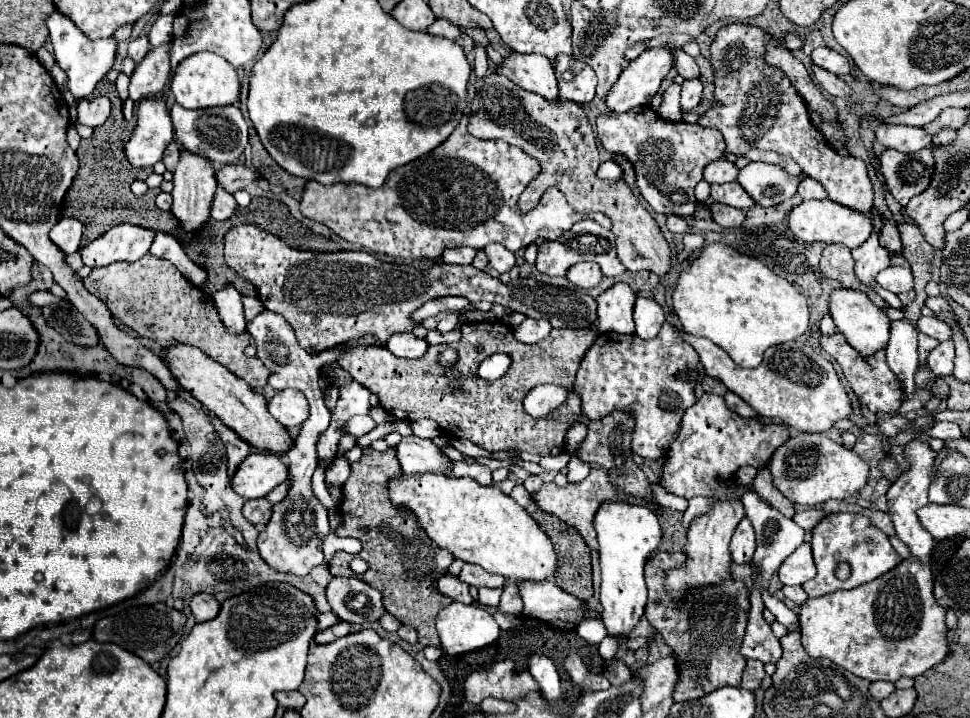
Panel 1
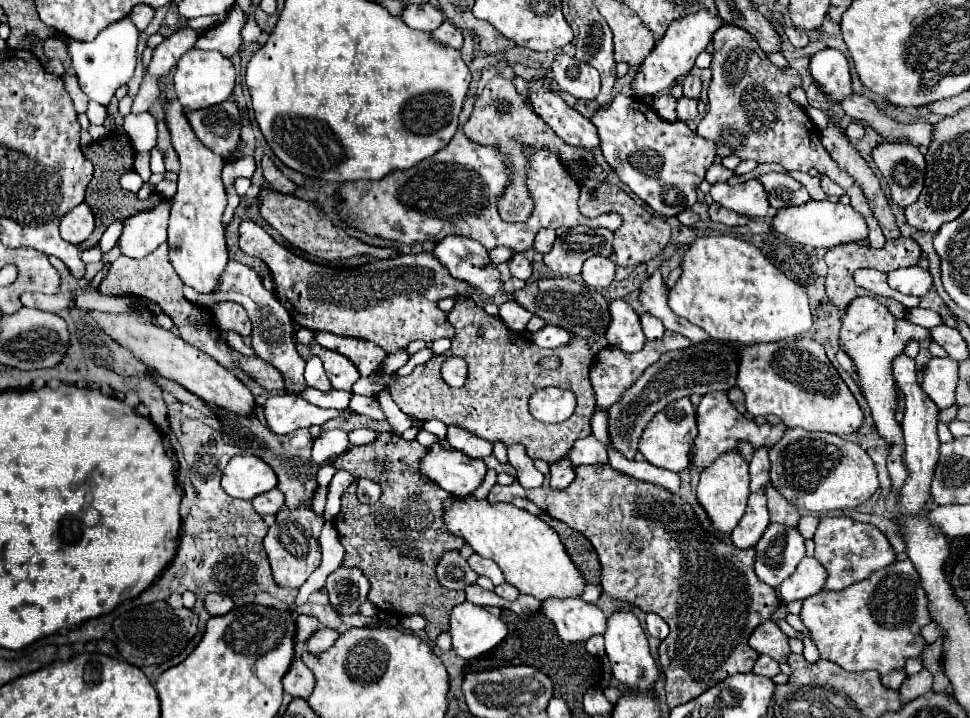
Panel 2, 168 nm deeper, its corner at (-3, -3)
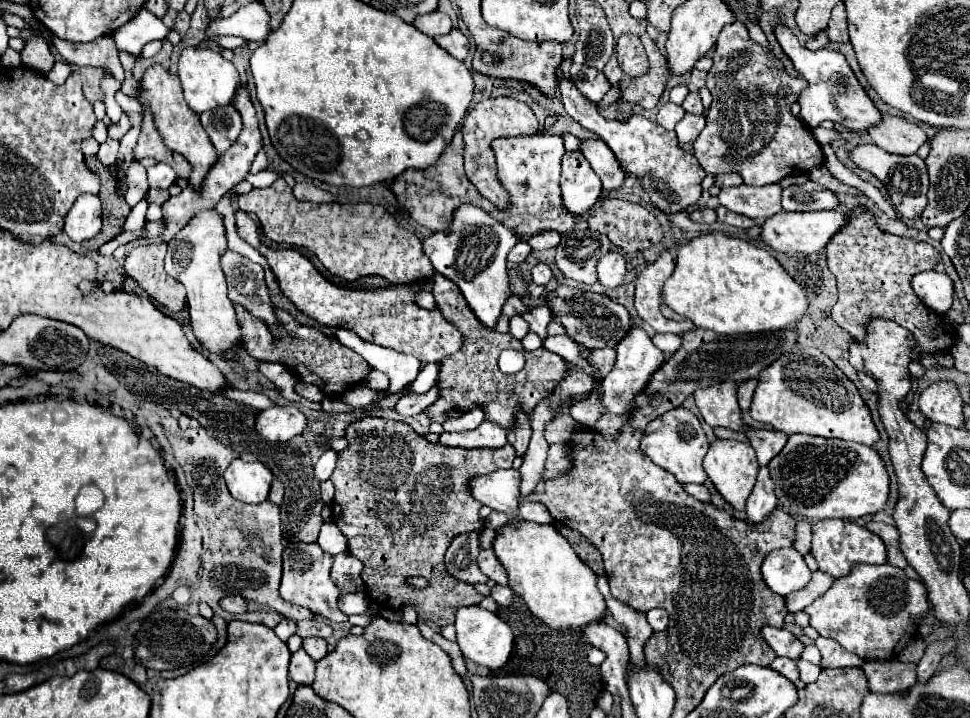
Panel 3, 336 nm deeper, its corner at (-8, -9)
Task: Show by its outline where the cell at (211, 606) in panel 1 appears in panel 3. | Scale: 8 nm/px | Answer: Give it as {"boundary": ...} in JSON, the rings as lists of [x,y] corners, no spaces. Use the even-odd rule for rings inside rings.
{"boundary":[[[223,597],[219,603],[225,611],[237,615],[237,613],[245,613],[247,611],[247,601],[243,597]]]}

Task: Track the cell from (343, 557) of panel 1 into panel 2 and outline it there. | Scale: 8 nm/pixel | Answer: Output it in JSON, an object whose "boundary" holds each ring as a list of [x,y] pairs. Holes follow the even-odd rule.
{"boundary":[[[392,431],[376,433],[376,441],[360,447],[350,447],[338,455],[332,465],[336,471],[344,469],[354,477],[376,481],[382,489],[378,503],[358,503],[356,483],[342,495],[342,509],[334,519],[338,539],[346,549],[344,567],[358,567],[370,581],[370,601],[384,613],[414,615],[422,613],[428,621],[426,635],[430,641],[442,631],[448,631],[450,611],[466,597],[462,591],[448,591],[436,579],[436,563],[444,551],[460,549],[464,539],[446,531],[442,513],[444,501],[454,497],[436,487],[430,479],[420,475],[420,459],[428,453],[418,441],[406,441]]]}

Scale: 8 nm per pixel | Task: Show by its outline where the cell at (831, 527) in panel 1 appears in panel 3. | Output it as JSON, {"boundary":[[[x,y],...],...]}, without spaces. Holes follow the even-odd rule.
{"boundary":[[[817,521],[813,523],[813,545],[811,553],[819,563],[823,573],[829,573],[833,579],[847,577],[853,565],[869,563],[869,565],[883,565],[887,563],[887,549],[881,537],[871,533],[869,529],[851,523],[851,521]]]}

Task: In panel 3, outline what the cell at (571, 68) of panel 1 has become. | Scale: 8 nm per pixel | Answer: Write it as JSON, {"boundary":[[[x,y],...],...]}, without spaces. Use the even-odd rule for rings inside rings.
{"boundary":[[[573,63],[571,65],[571,77],[573,77],[575,87],[593,103],[599,103],[605,97],[605,93],[609,91],[607,77],[593,67]]]}

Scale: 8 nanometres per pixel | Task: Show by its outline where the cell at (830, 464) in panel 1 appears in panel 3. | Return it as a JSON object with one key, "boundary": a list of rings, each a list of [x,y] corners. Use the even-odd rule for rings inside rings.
{"boundary":[[[789,435],[783,451],[773,457],[769,463],[771,479],[777,481],[775,495],[783,509],[795,515],[803,515],[807,519],[849,519],[855,521],[863,515],[877,513],[885,507],[889,495],[889,475],[879,453],[873,447],[865,447],[861,443],[847,443],[841,439],[825,439],[813,435]]]}

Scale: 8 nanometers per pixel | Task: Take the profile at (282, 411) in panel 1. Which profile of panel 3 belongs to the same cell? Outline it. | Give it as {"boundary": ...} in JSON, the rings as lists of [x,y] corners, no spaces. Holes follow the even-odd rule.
{"boundary":[[[275,405],[257,415],[257,429],[267,441],[291,441],[293,437],[297,437],[305,431],[307,423],[309,423],[307,415],[301,409],[297,409],[295,405]]]}

